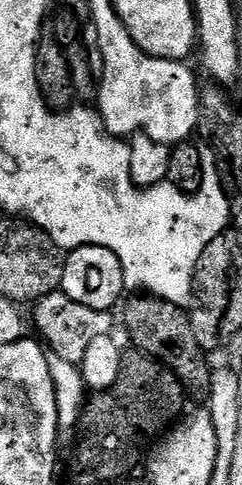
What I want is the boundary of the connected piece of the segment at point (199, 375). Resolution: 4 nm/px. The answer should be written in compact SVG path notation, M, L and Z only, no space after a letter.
M153 296L136 298L128 306L128 326L132 329L132 338L136 342L152 342L150 353L169 366L180 380L186 380L185 390L189 395L207 395L212 386L213 367L208 367L208 358L196 339L197 327L183 306L175 306L164 299Z

